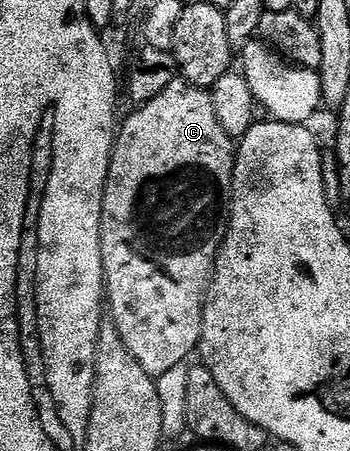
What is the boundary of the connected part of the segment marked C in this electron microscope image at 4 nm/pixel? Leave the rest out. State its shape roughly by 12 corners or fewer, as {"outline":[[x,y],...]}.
{"outline":[[177,79],[122,118],[109,319],[159,378],[199,348],[236,146]]}

